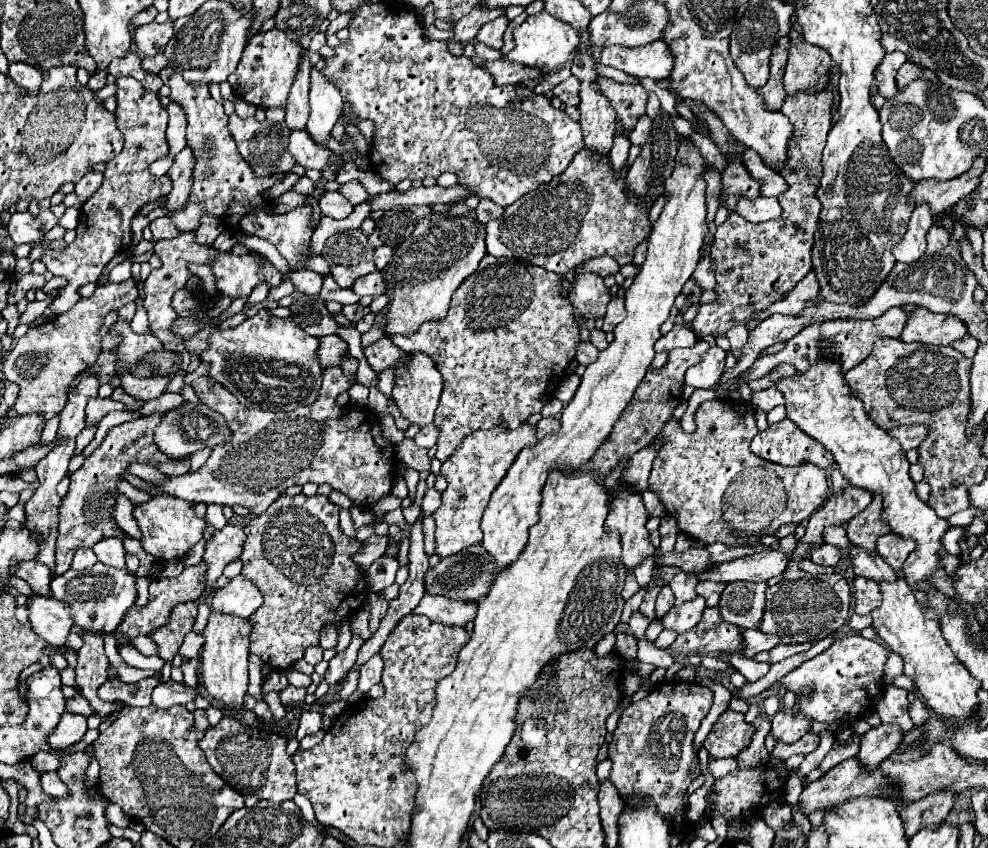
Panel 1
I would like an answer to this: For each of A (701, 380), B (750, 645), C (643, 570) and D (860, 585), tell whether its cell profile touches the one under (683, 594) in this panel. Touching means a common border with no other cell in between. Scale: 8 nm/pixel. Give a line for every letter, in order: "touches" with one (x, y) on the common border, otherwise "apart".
A: apart
B: apart
C: apart
D: apart

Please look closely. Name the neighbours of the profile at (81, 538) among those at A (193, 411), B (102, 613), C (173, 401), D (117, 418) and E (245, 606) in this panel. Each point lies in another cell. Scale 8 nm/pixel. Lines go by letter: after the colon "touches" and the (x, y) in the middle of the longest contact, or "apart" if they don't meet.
A: touches (154, 442)
B: touches (62, 573)
C: touches (152, 413)
D: touches (110, 429)
E: apart

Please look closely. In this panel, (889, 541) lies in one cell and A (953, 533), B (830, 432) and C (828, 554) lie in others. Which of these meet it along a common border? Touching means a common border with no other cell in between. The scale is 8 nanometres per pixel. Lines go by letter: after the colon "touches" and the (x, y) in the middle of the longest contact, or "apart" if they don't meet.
A: apart
B: touches (911, 540)
C: apart

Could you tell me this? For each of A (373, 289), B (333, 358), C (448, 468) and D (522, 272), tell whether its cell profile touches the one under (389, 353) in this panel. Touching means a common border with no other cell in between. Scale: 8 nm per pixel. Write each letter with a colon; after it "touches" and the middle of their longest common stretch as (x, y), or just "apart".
A: apart
B: apart
C: apart
D: touches (395, 345)

